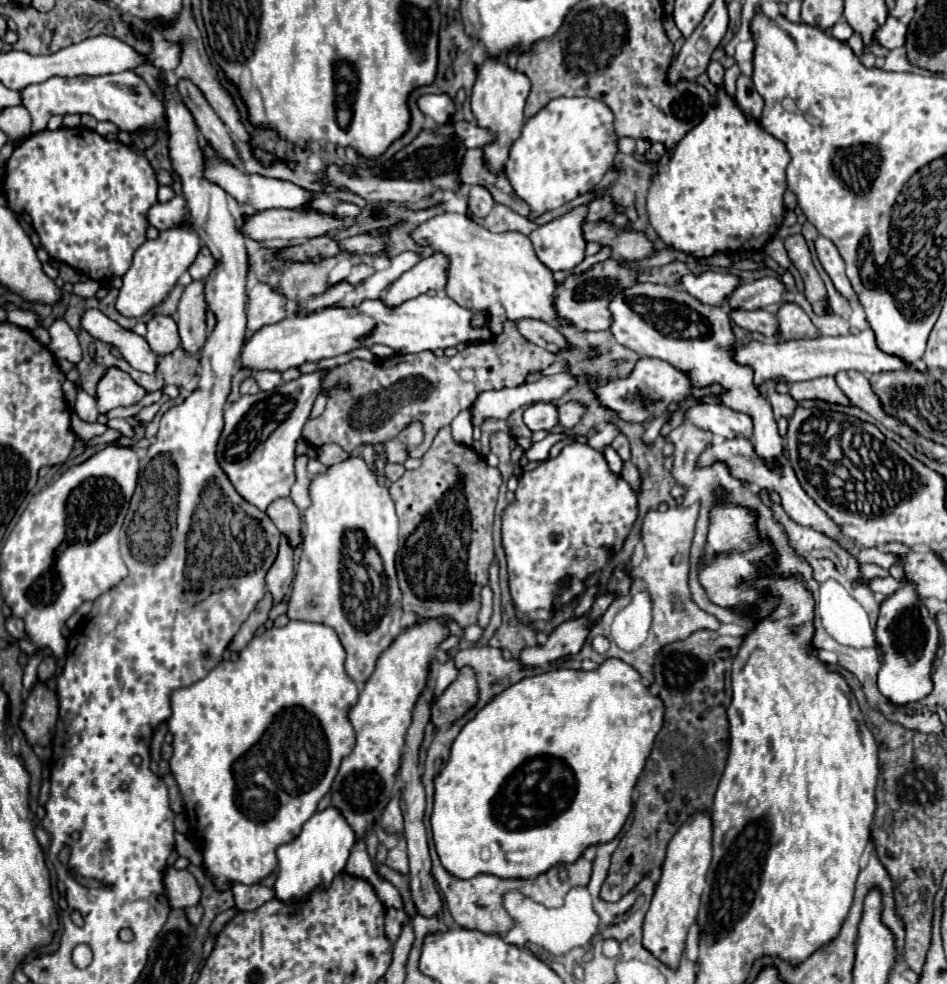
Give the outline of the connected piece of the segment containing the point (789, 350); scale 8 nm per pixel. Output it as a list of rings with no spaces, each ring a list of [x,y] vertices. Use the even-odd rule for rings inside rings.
[[[871,328],[859,332],[857,336],[853,336],[853,334],[817,336],[817,338],[789,340],[785,344],[749,342],[747,346],[737,346],[735,360],[739,364],[749,364],[755,370],[755,384],[759,384],[761,380],[771,380],[771,378],[785,378],[787,384],[793,384],[793,382],[801,382],[801,380],[813,380],[819,376],[835,376],[841,370],[857,370],[863,374],[875,374],[875,372],[909,368],[901,358],[889,356],[879,350]]]

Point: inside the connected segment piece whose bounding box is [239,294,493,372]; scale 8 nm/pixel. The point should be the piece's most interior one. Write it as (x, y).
(424, 323)

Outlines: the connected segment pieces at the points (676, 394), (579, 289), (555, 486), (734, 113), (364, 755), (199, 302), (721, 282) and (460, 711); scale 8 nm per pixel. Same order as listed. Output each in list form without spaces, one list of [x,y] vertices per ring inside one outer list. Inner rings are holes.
[[[647,356],[637,362],[637,366],[629,378],[617,378],[617,380],[609,380],[605,384],[597,384],[595,380],[591,380],[591,386],[597,392],[601,404],[615,410],[625,422],[647,422],[653,416],[665,412],[669,402],[681,402],[685,396],[701,398],[701,396],[709,396],[709,394],[717,396],[721,392],[721,388],[717,388],[717,384],[713,388],[691,388],[689,378],[683,372],[677,372],[671,364],[665,364],[663,360],[653,360]]]
[[[607,258],[605,262],[597,262],[589,270],[565,278],[563,286],[557,292],[557,302],[555,302],[557,312],[581,330],[609,330],[613,324],[611,312],[607,308],[609,302],[613,300],[611,292],[621,292],[623,288],[637,284],[637,276],[639,276],[637,268],[627,268],[613,258]]]
[[[571,442],[567,444],[561,454],[553,460],[547,460],[543,464],[539,464],[537,468],[527,468],[525,474],[521,476],[519,480],[519,488],[517,488],[517,500],[513,504],[507,506],[505,514],[503,514],[503,546],[505,546],[505,556],[507,556],[507,568],[509,568],[509,588],[511,588],[511,598],[513,598],[513,604],[515,604],[515,610],[517,610],[517,618],[521,622],[535,622],[535,620],[551,620],[551,616],[555,614],[555,610],[559,610],[561,606],[565,606],[567,602],[571,602],[575,596],[579,596],[585,586],[583,582],[597,574],[603,566],[607,566],[609,558],[611,558],[611,550],[617,552],[621,550],[625,538],[629,536],[629,530],[637,518],[637,496],[633,492],[633,488],[619,476],[619,474],[613,474],[603,458],[603,454],[595,448],[591,448],[589,444],[581,444],[581,442]],[[559,534],[561,538],[555,540],[553,536]]]
[[[723,90],[717,106],[673,150],[665,172],[651,180],[647,212],[667,246],[703,258],[729,248],[759,252],[783,222],[789,152],[757,120],[745,116]]]
[[[447,616],[439,618],[419,618],[415,624],[401,630],[401,634],[391,642],[391,646],[381,652],[375,662],[375,670],[365,682],[357,704],[349,710],[349,720],[357,734],[355,750],[341,762],[337,778],[333,782],[333,806],[339,808],[351,828],[357,832],[357,844],[347,862],[347,872],[365,878],[373,884],[379,900],[391,908],[403,908],[399,890],[383,880],[375,866],[371,864],[365,850],[365,830],[381,816],[383,808],[391,800],[391,788],[395,774],[399,770],[399,760],[405,744],[405,732],[411,724],[413,706],[423,692],[429,676],[429,668],[435,660],[439,644],[449,636]]]
[[[195,280],[185,288],[179,300],[179,310],[177,310],[181,348],[189,356],[197,356],[207,340],[205,312],[207,312],[207,304],[203,298],[203,284]]]
[[[707,270],[703,274],[689,274],[681,280],[683,290],[709,306],[723,306],[725,300],[739,286],[739,276],[731,272]]]
[[[461,668],[459,676],[449,684],[443,696],[431,708],[431,720],[437,728],[451,726],[477,702],[477,678],[471,668]]]

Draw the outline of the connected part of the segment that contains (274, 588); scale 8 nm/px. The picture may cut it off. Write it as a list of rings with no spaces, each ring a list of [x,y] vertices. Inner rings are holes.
[[[281,536],[277,560],[273,562],[273,566],[267,572],[267,590],[273,594],[275,604],[281,602],[283,594],[287,592],[287,588],[293,582],[293,576],[295,576],[295,568],[293,566],[295,566],[293,546],[289,544],[289,540],[285,536]]]

